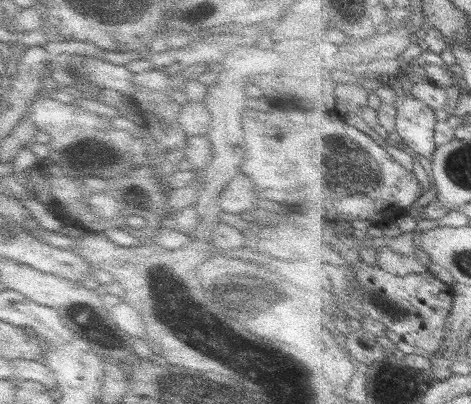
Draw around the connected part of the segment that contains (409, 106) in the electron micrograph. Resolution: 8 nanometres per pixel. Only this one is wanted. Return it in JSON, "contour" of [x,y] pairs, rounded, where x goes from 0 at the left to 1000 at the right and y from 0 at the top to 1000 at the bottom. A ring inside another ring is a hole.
{"contour":[[[847,238],[839,262],[847,272],[847,282],[841,282],[843,327],[858,347],[856,351],[864,351],[877,376],[885,376],[890,391],[911,411],[919,401],[919,386],[924,386],[930,364],[924,344],[930,307],[928,287],[924,287],[926,272],[915,267],[904,252],[887,243],[873,243],[873,238]]]}

